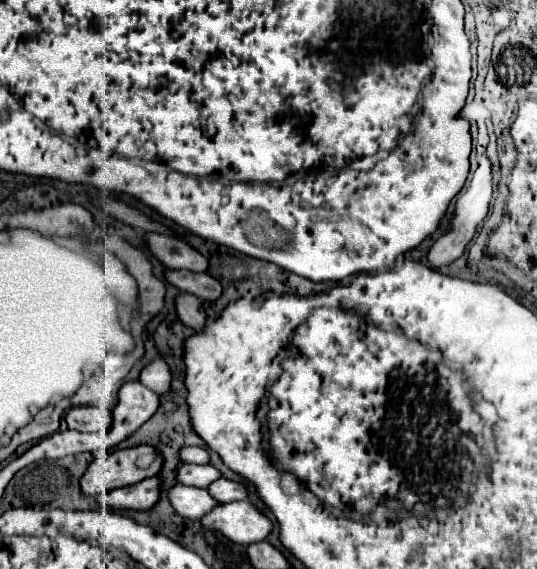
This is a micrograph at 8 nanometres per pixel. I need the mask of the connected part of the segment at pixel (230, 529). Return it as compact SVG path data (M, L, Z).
M249 501L221 503L199 519L205 529L219 531L223 537L239 545L249 545L267 539L271 521L261 515Z

